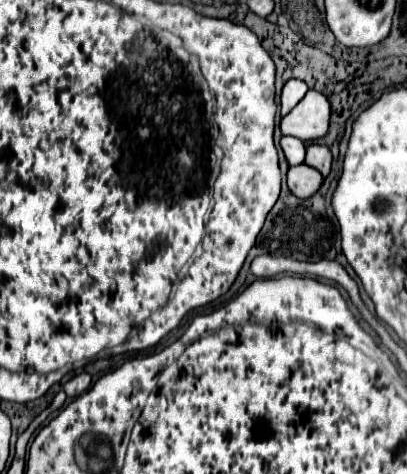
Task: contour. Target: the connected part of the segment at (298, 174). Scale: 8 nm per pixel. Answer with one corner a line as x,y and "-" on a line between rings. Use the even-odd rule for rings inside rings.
294,165
288,169
288,187
290,191
300,197
306,199
308,195
314,195
314,191
322,185
322,175
318,171
314,171
308,165

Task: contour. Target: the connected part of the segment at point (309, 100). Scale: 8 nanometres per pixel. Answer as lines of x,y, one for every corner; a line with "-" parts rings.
308,91
304,99
280,121
282,135
292,135
302,141
316,141
328,131
330,103
322,93

